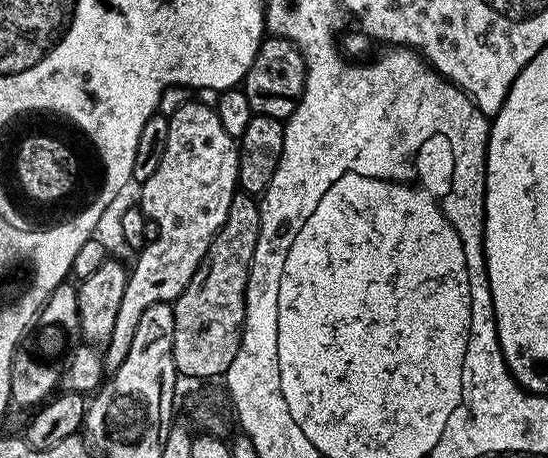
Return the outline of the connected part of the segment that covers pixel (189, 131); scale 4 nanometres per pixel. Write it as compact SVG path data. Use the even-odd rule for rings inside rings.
M183 104L175 113L169 116L169 143L165 145L165 154L161 158L161 162L157 165L157 170L153 173L153 178L149 178L141 185L143 192L143 201L141 207L144 216L148 220L157 222L161 228L161 234L158 235L157 241L149 241L146 246L138 253L139 256L135 260L135 268L130 269L127 285L125 286L125 294L121 298L121 306L117 310L117 319L113 326L113 334L107 339L103 353L103 370L104 373L110 374L120 369L121 362L125 362L126 356L129 354L129 346L133 346L133 334L137 334L137 325L141 322L141 314L145 314L145 310L149 310L149 306L157 306L158 304L171 304L185 290L185 286L189 286L189 282L193 278L193 274L197 270L197 266L205 258L205 254L209 250L209 246L213 242L213 238L219 233L219 228L225 222L225 218L229 214L229 206L233 202L233 198L237 195L239 179L237 178L237 170L239 169L239 146L236 137L229 134L229 130L225 130L225 126L221 124L221 118L215 113L214 107L208 104Z

